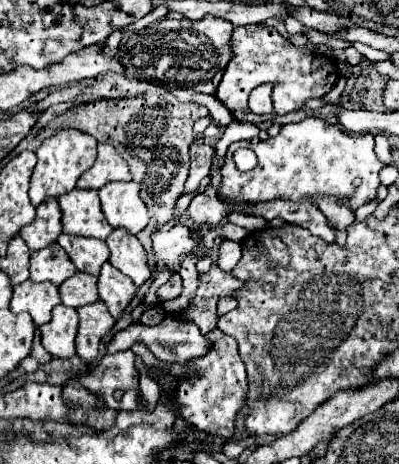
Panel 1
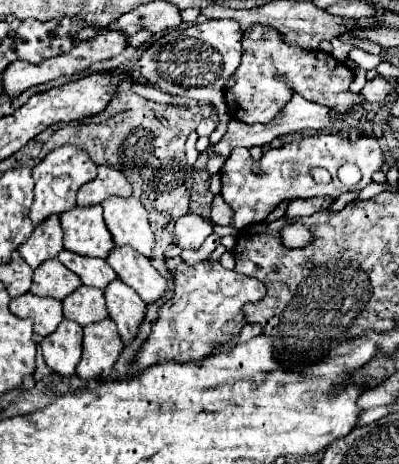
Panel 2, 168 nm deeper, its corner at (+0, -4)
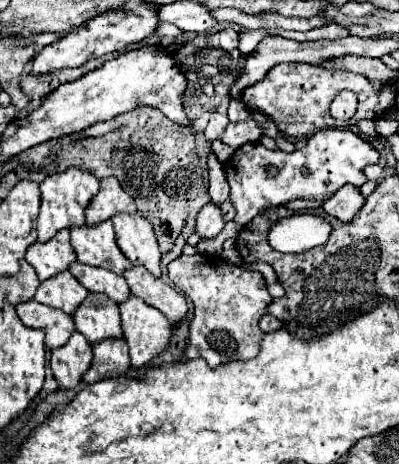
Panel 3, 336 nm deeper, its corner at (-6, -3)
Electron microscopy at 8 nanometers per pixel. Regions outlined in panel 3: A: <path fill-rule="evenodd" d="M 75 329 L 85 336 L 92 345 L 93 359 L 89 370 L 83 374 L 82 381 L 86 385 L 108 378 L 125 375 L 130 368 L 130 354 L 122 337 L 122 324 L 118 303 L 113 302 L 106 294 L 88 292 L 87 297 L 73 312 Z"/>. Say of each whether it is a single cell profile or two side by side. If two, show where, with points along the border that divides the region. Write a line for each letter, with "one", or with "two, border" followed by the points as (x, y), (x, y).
A: two, border (121, 337), (105, 337), (92, 345)

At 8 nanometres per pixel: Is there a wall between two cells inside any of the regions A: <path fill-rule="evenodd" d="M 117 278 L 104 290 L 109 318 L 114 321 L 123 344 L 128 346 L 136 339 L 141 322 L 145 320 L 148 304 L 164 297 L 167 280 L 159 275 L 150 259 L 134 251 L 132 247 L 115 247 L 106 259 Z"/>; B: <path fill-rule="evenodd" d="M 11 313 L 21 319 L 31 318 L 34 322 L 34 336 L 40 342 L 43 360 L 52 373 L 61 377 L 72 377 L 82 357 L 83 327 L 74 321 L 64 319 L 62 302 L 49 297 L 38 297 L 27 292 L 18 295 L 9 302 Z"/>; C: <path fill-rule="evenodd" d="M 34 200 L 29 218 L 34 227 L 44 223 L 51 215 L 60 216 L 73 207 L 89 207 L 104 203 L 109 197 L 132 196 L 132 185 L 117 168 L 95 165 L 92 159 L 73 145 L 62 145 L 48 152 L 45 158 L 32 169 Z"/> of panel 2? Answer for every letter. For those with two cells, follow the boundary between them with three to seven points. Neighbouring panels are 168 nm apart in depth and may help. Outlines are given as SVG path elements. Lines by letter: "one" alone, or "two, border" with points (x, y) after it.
A: two, border (117, 278), (131, 287), (147, 304)
B: two, border (63, 318), (52, 332), (38, 339)
C: two, border (98, 166), (96, 174), (91, 180), (85, 182), (78, 189), (75, 197), (76, 205)

